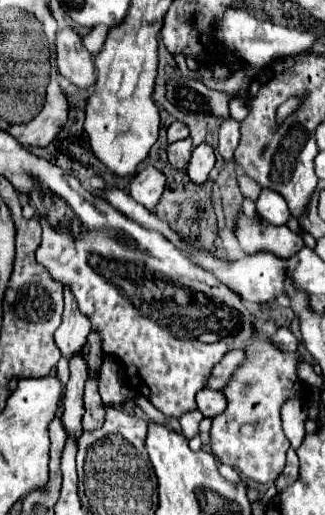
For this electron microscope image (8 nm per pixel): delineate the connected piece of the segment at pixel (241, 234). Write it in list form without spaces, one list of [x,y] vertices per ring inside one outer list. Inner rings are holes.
[[[238,213],[234,235],[240,247],[248,253],[272,251],[278,257],[290,257],[300,251],[304,241],[292,233],[286,225],[272,225],[262,217],[248,217]]]

